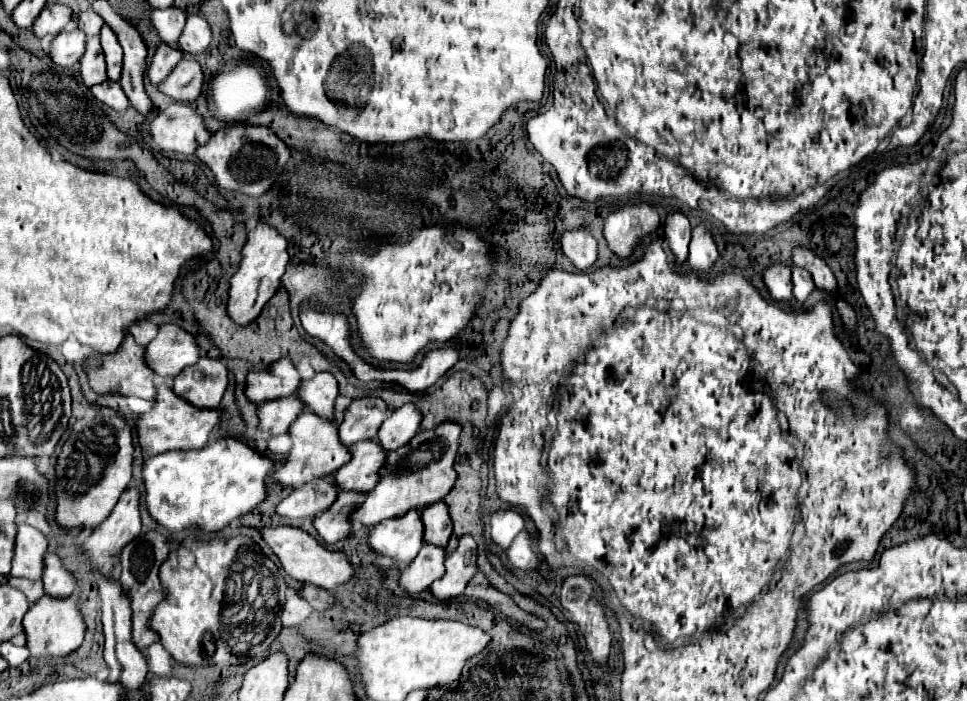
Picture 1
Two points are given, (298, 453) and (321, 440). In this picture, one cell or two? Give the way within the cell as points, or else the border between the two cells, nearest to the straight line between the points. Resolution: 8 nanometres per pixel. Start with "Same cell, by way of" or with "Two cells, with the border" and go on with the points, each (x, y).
Same cell, by way of (310, 448)

